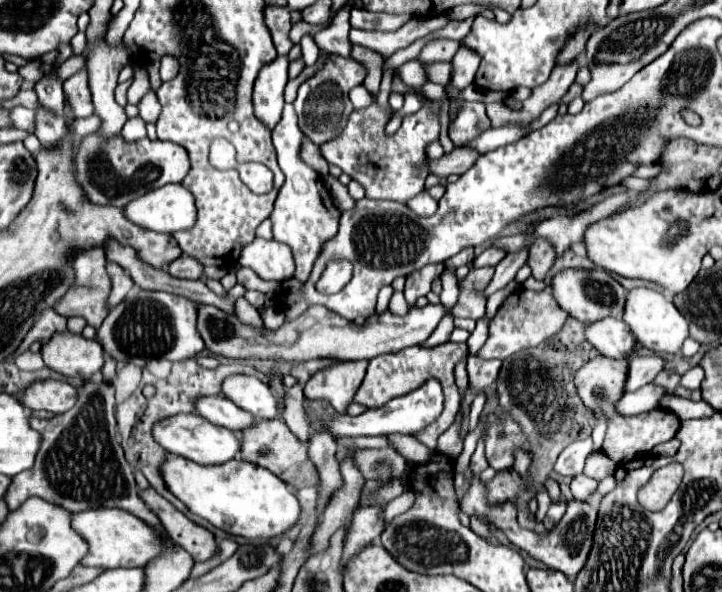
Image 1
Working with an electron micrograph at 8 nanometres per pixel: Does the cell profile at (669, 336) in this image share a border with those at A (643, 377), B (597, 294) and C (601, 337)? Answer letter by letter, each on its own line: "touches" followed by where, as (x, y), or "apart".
A: touches (656, 353)
B: touches (624, 304)
C: touches (630, 330)

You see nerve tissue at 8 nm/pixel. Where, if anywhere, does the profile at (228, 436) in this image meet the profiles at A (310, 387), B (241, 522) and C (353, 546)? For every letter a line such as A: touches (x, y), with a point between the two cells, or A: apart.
A: apart
B: touches (199, 462)
C: apart

